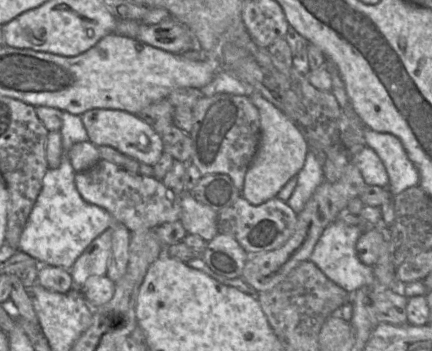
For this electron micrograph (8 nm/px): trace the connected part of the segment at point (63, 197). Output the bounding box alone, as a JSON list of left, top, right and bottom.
[18,111,114,270]

